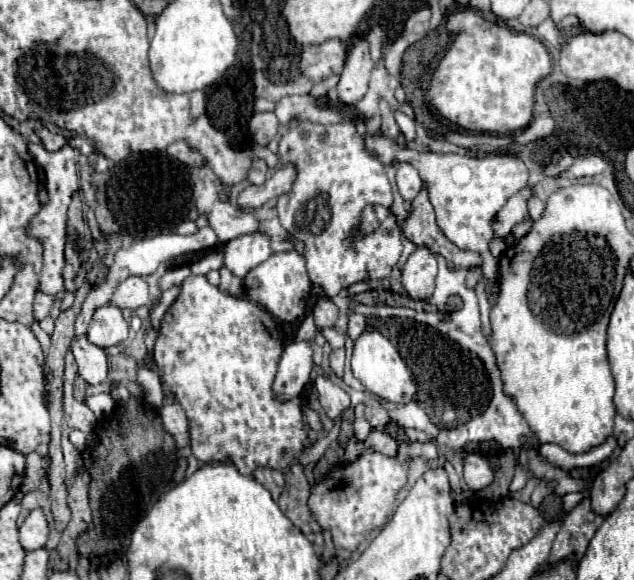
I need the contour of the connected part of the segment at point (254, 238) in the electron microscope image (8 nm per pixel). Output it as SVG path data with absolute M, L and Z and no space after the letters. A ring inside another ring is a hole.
M262 231L240 235L224 245L224 267L236 277L244 277L250 269L272 255L270 235Z

